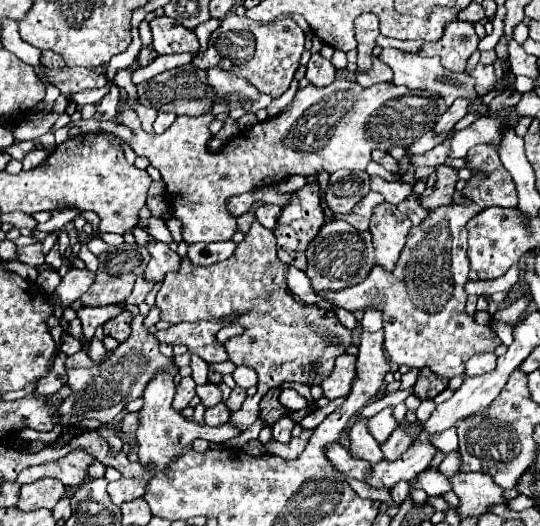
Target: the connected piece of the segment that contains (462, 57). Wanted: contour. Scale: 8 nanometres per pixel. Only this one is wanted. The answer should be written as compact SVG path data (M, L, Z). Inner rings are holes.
M451 21L445 25L445 33L439 41L399 41L385 35L377 37L379 47L395 47L405 53L415 53L421 57L441 57L441 65L449 71L465 71L467 59L479 45L479 37L473 23Z

